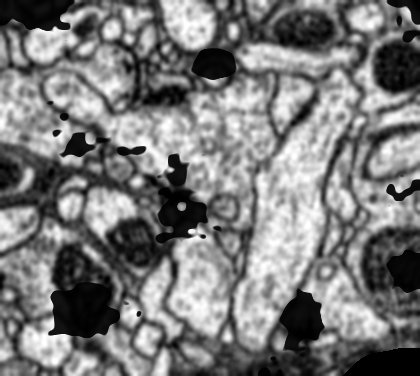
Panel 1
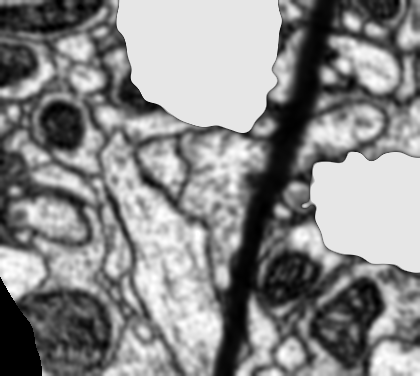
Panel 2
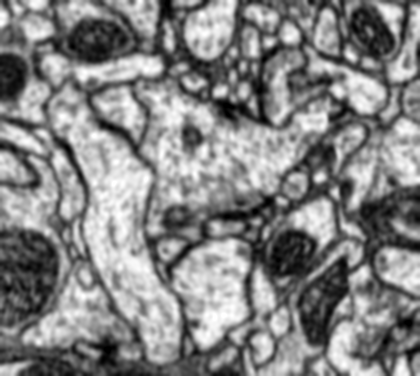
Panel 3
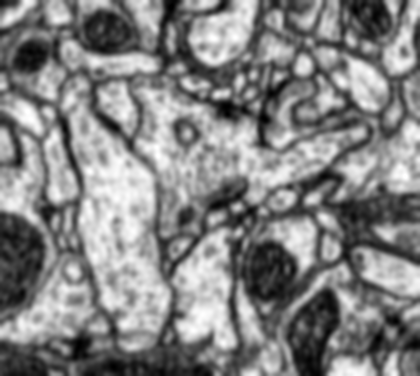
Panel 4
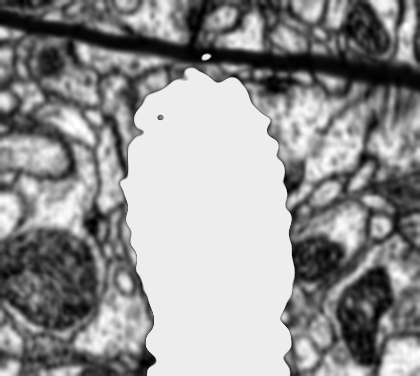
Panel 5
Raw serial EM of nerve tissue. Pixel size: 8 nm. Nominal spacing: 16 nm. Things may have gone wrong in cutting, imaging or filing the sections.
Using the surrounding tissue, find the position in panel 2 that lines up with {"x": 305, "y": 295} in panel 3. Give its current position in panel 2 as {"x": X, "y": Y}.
{"x": 320, "y": 320}

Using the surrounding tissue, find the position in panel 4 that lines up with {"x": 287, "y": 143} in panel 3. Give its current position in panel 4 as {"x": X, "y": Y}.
{"x": 286, "y": 164}

